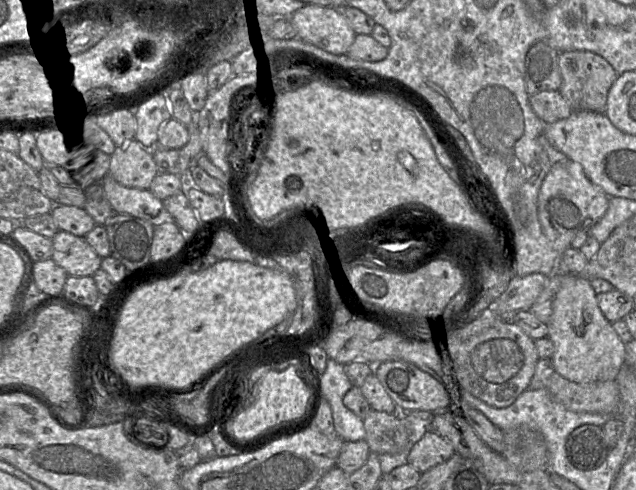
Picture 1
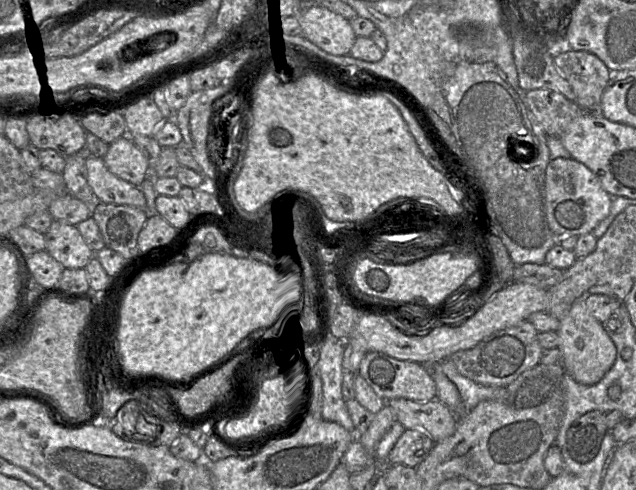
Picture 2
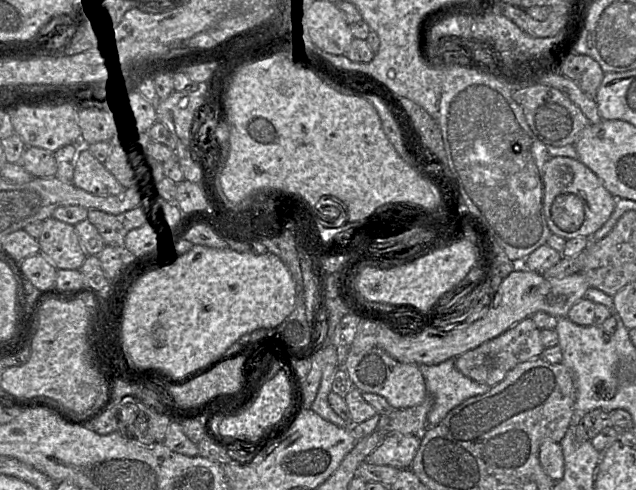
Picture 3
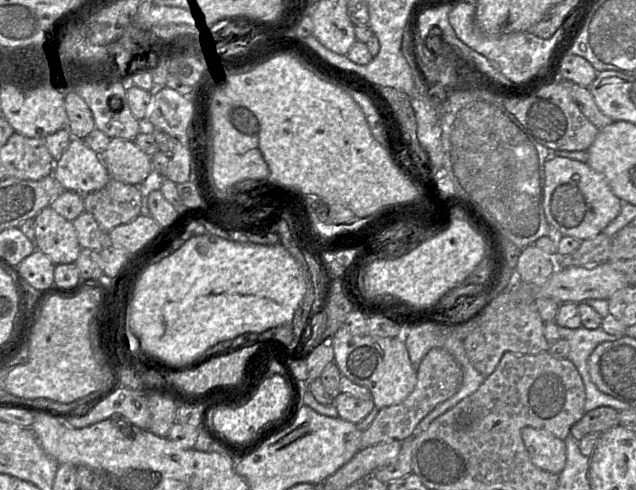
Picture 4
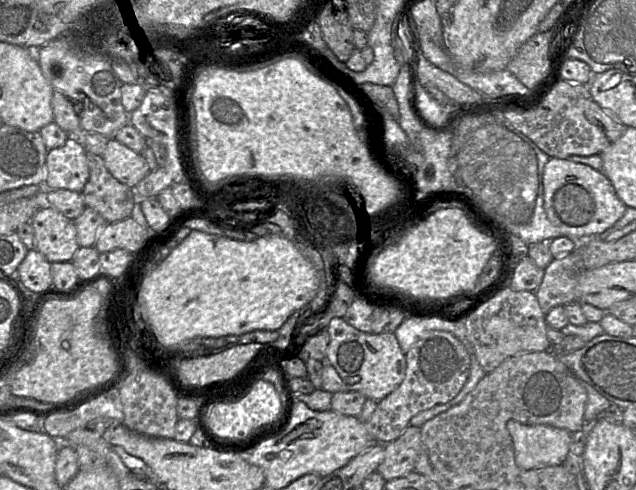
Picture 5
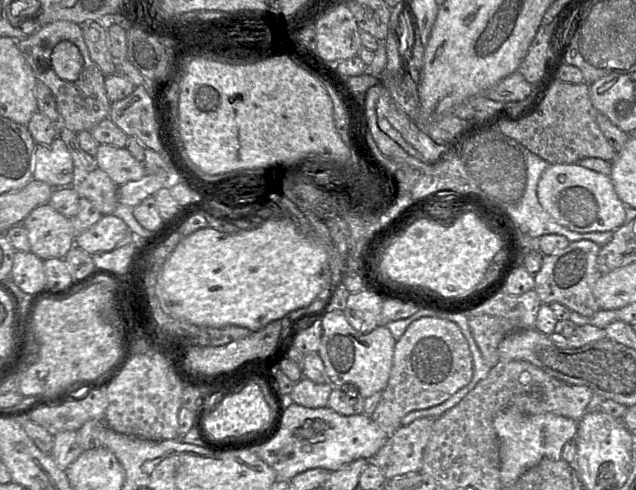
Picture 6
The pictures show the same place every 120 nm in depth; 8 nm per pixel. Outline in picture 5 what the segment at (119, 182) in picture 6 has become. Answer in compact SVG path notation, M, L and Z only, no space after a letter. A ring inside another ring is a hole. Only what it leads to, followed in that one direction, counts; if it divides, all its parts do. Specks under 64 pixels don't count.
M109 138L102 157L109 173L130 188L135 188L150 172L140 153L134 152L115 138Z

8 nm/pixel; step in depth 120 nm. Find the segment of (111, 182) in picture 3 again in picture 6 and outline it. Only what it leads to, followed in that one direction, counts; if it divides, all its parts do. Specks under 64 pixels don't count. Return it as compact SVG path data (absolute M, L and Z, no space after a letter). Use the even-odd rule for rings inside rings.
M60 137L50 144L36 144L33 179L59 188L71 186L73 175L72 156Z

